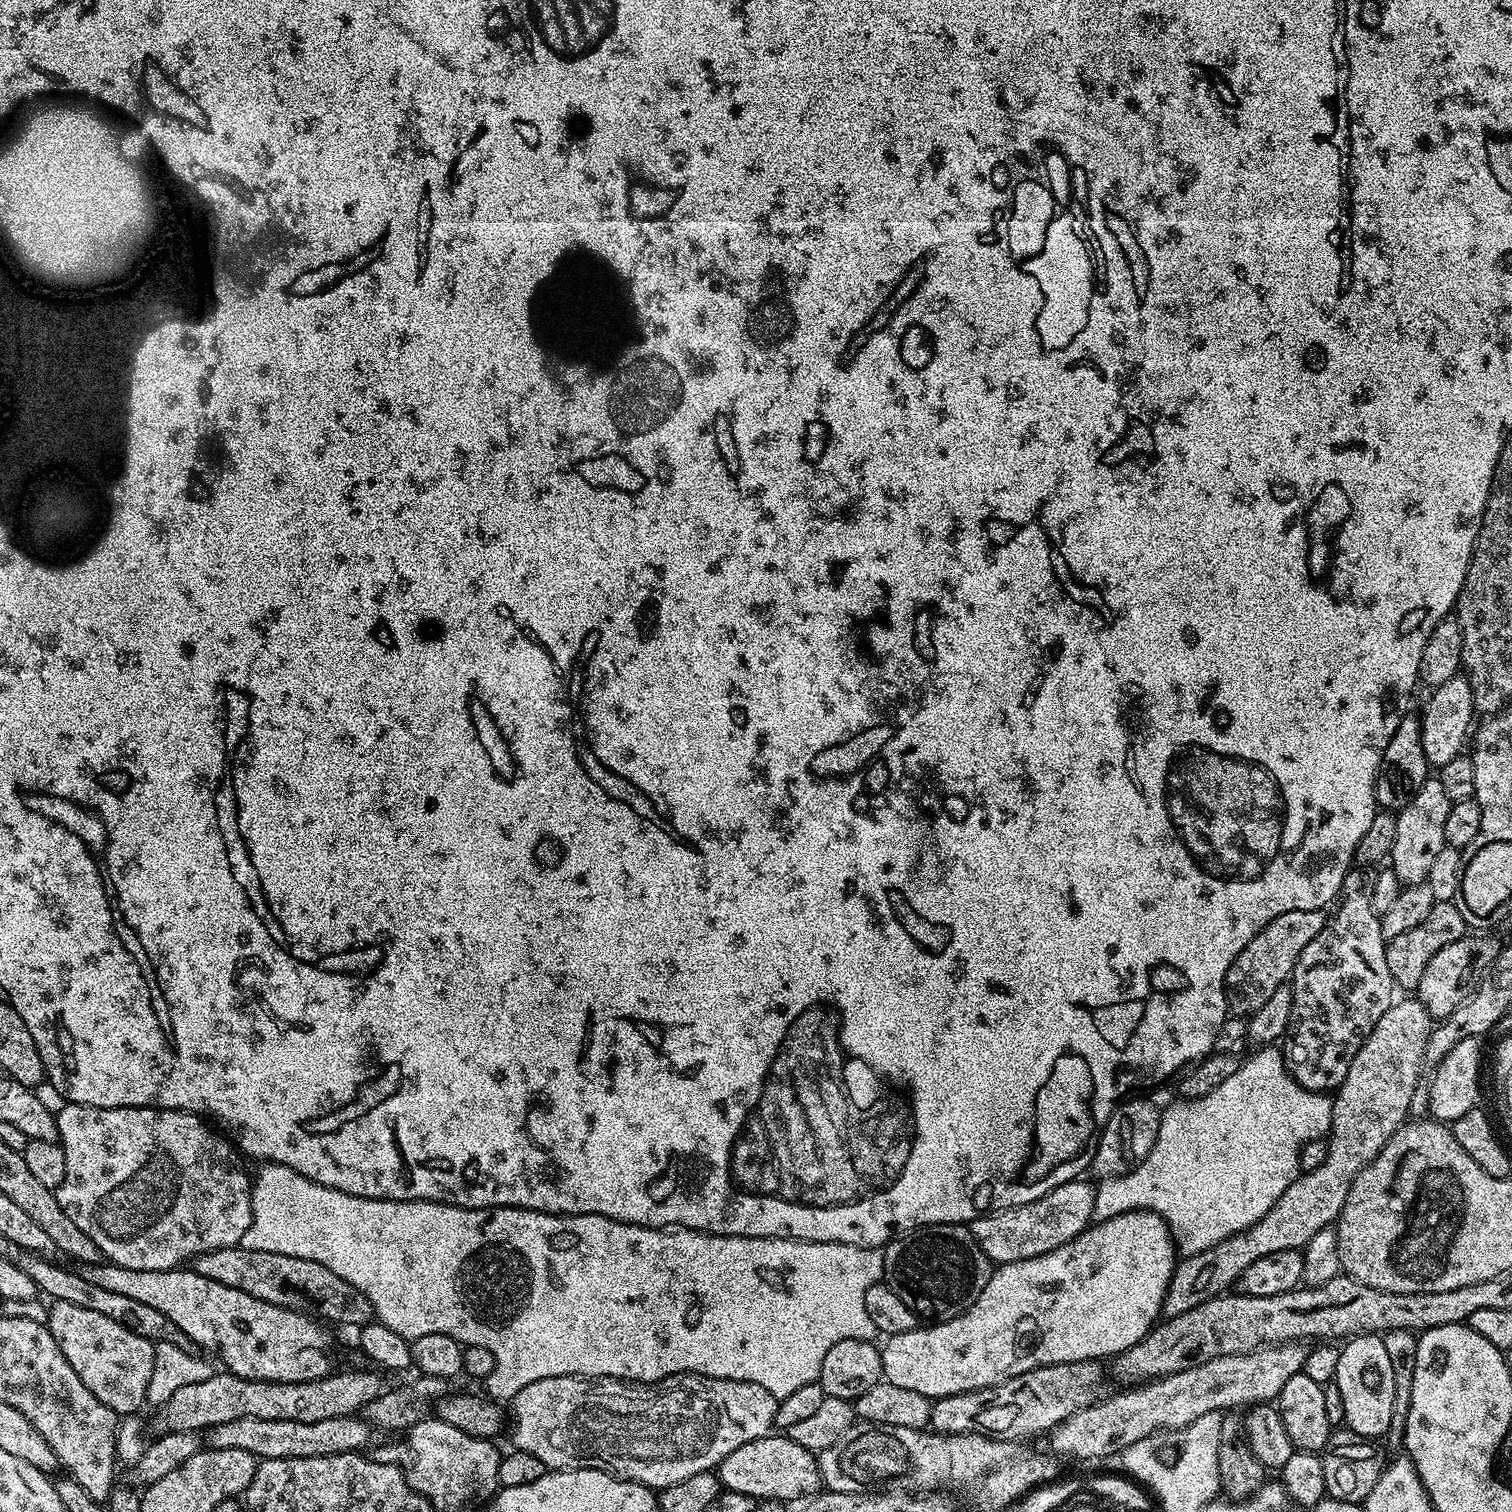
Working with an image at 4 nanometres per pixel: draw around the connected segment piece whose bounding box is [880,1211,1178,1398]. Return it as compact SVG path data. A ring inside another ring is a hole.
M1123 1212L1109 1220L1093 1223L1079 1232L1071 1242L1058 1246L1058 1250L1050 1250L1046 1254L1038 1254L1038 1258L1026 1258L1022 1262L1001 1264L993 1271L990 1282L986 1282L986 1290L958 1318L943 1322L932 1322L927 1326L918 1326L906 1334L887 1337L880 1348L880 1357L884 1367L883 1379L894 1386L903 1386L905 1390L918 1390L918 1394L929 1398L953 1396L963 1392L976 1392L979 1388L989 1388L995 1384L1006 1382L1018 1374L1026 1374L1026 1370L1034 1370L1051 1364L1069 1364L1083 1360L1103 1361L1124 1352L1134 1346L1140 1339L1152 1331L1161 1319L1164 1299L1172 1281L1172 1274L1178 1263L1178 1249L1168 1224L1156 1212Z

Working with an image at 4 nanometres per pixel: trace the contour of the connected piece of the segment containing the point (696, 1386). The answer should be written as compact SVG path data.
M679 1372L676 1376L667 1376L665 1380L655 1384L637 1384L630 1380L614 1380L611 1378L585 1378L583 1376L559 1376L558 1378L542 1378L538 1382L530 1382L510 1401L510 1432L512 1428L512 1440L519 1451L526 1454L534 1454L538 1462L544 1464L548 1470L567 1470L569 1468L596 1468L599 1472L608 1472L611 1476L617 1476L619 1480L633 1480L639 1484L645 1484L653 1490L673 1488L678 1482L686 1478L694 1478L694 1474L711 1472L727 1456L734 1454L738 1446L746 1446L746 1442L757 1440L769 1435L773 1431L776 1422L777 1398L770 1394L770 1390L762 1390L754 1382L742 1382L741 1380L723 1380L713 1376L699 1376L696 1372Z

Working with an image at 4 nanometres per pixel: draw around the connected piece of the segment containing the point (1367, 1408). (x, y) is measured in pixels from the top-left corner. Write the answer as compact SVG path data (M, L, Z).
M1379 1335L1353 1336L1340 1348L1335 1384L1342 1390L1344 1424L1356 1438L1383 1437L1394 1414L1394 1370Z

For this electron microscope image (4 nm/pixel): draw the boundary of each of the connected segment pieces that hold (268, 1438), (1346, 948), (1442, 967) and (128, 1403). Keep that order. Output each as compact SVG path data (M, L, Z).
M359 1415L343 1416L342 1418L326 1418L322 1422L294 1422L293 1420L267 1420L266 1418L238 1418L234 1422L222 1422L218 1426L207 1429L207 1443L222 1450L246 1450L260 1460L274 1458L310 1458L311 1456L333 1456L343 1452L365 1451L364 1447L372 1440L374 1429L367 1420Z
M1338 908L1336 910L1340 913L1340 920L1329 919L1325 923L1324 929L1318 934L1318 938L1314 938L1314 942L1310 942L1310 946L1306 946L1306 950L1302 950L1302 954L1296 963L1296 968L1292 971L1290 985L1292 987L1293 1006L1290 1007L1288 1031L1282 1039L1284 1064L1288 1067L1288 1072L1306 1090L1325 1094L1335 1093L1342 1082L1342 1078L1346 1078L1346 1070L1350 1070L1350 1062L1354 1062L1354 1054L1358 1054L1362 1042L1366 1042L1370 1030L1374 1030L1378 1018L1382 1018L1382 1014L1386 1014L1390 1003L1388 995L1394 992L1390 966L1386 966L1386 950L1384 949L1386 941L1380 929L1380 916L1368 916L1368 912L1356 912L1356 916L1352 916L1352 908L1344 908L1344 912Z
M1469 934L1458 942L1450 942L1450 946L1442 946L1442 950L1438 950L1434 958L1430 958L1430 966L1426 966L1426 971L1422 974L1418 999L1424 1003L1433 1021L1446 1019L1454 1014L1454 1010L1463 1000L1470 998L1485 971L1496 961L1500 950L1501 945L1495 944L1488 934Z
M61 1300L51 1301L47 1325L54 1342L58 1342L58 1350L62 1350L66 1362L74 1366L74 1374L82 1378L86 1390L90 1390L98 1402L110 1406L110 1410L124 1418L131 1417L140 1407L145 1407L146 1386L150 1384L150 1373L154 1368L153 1341L134 1334L134 1330L114 1322L114 1318L106 1318L106 1314L97 1314L94 1310L86 1310L86 1306L74 1306L74 1302Z

